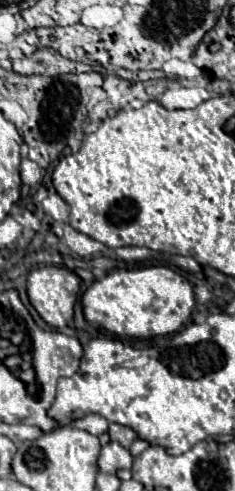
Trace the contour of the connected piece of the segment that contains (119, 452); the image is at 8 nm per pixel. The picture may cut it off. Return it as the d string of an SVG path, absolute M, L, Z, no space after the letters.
M110 442L102 448L100 458L98 458L98 468L100 472L114 474L120 468L130 468L132 466L132 456L126 448L122 448L118 442Z

